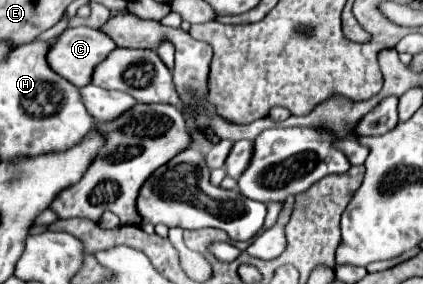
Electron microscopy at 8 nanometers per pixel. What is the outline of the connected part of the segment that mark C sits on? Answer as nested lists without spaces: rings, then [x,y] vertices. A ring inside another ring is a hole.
[[[79,26],[79,28],[67,28],[57,38],[57,42],[51,46],[47,58],[49,58],[49,66],[57,74],[61,74],[71,84],[81,88],[81,86],[87,86],[91,82],[91,74],[93,74],[95,66],[99,62],[103,62],[103,58],[107,58],[107,54],[113,52],[115,48],[117,48],[115,42],[103,30],[95,30],[95,28],[89,28],[89,26]]]

